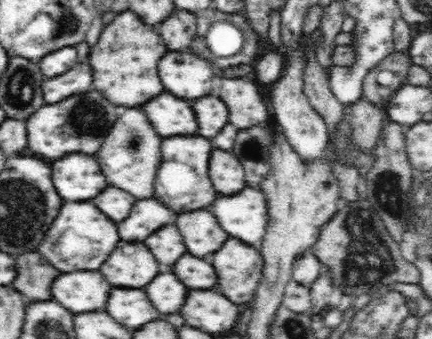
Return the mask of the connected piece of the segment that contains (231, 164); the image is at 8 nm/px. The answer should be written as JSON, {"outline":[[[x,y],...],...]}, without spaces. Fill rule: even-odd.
{"outline":[[[215,150],[211,154],[209,176],[219,195],[233,196],[247,187],[245,169],[231,152]]]}

